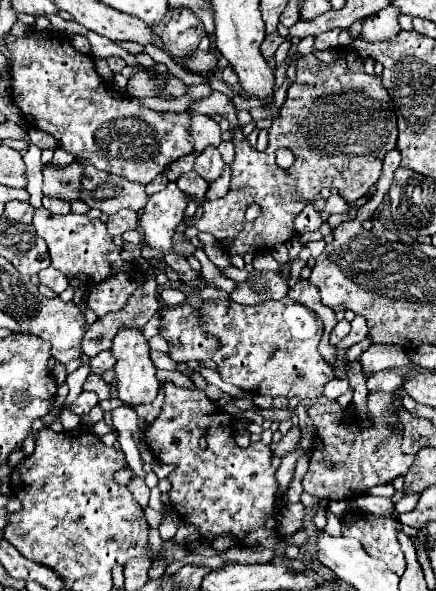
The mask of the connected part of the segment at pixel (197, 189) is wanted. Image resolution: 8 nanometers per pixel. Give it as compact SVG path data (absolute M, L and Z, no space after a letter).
M189 171L189 173L185 173L183 177L177 179L177 187L179 187L183 193L201 199L201 197L207 193L209 183L205 183L205 179L201 179L199 175L195 175L195 171Z

